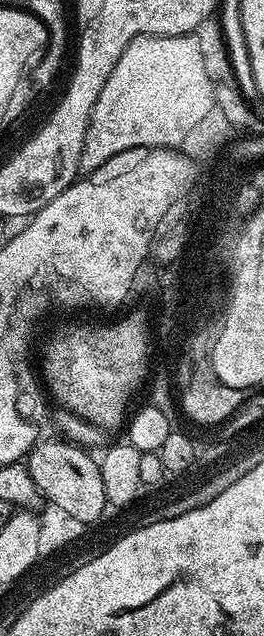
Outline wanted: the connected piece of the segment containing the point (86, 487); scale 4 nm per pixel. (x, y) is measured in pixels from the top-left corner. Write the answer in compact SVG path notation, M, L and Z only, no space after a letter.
M38 439L27 457L27 467L38 493L44 499L46 496L45 500L50 505L71 514L86 526L93 526L93 523L107 511L100 463L94 457L92 460L83 449L76 448L65 440L45 439Z

